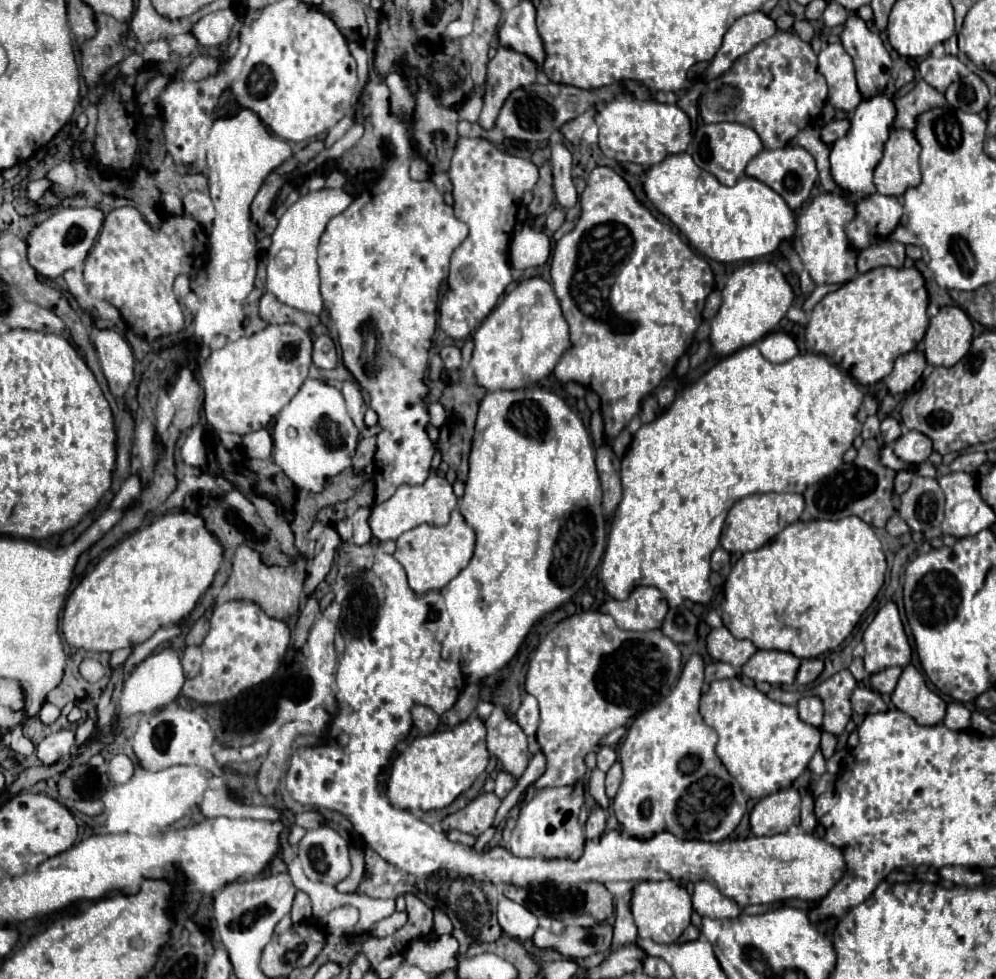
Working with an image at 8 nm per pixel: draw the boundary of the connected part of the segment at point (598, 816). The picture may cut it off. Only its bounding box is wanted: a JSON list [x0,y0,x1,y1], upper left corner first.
[586,807,606,839]

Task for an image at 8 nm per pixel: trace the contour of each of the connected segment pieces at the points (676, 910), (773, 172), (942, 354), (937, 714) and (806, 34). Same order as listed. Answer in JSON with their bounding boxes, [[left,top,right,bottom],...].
[[630,879,692,943],[746,145,818,211],[924,305,972,367],[892,665,946,725],[794,19,814,41]]

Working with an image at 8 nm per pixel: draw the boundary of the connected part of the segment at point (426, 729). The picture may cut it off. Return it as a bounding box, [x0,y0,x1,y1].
[410,705,440,733]

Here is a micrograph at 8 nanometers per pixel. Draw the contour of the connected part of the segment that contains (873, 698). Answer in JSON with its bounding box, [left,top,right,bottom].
[852,685,886,715]

